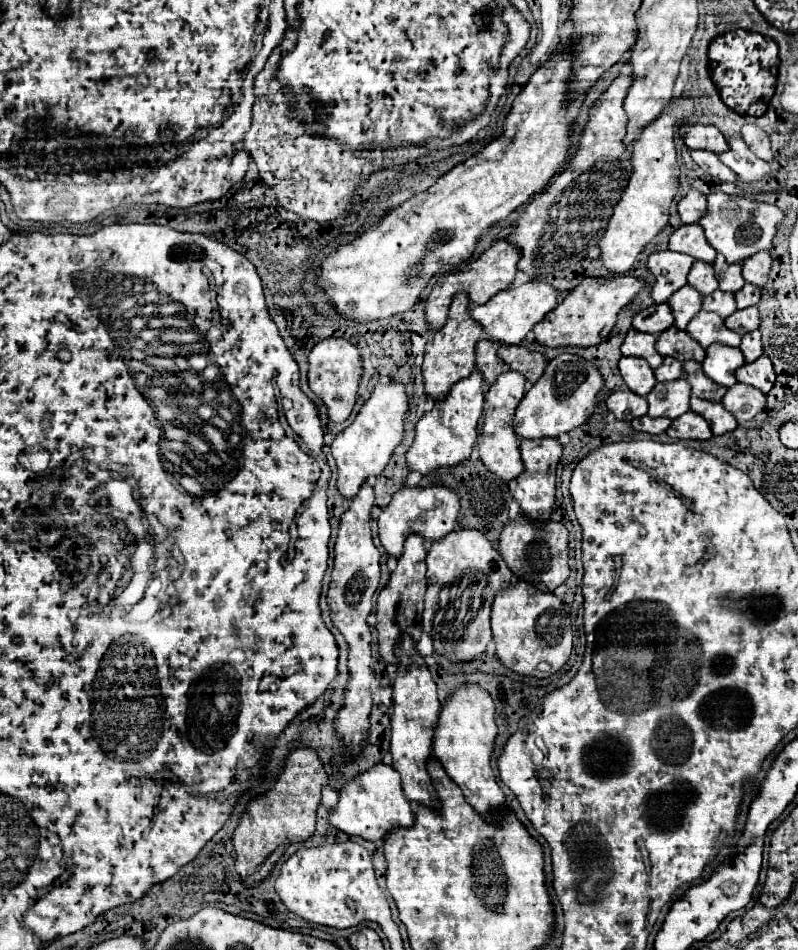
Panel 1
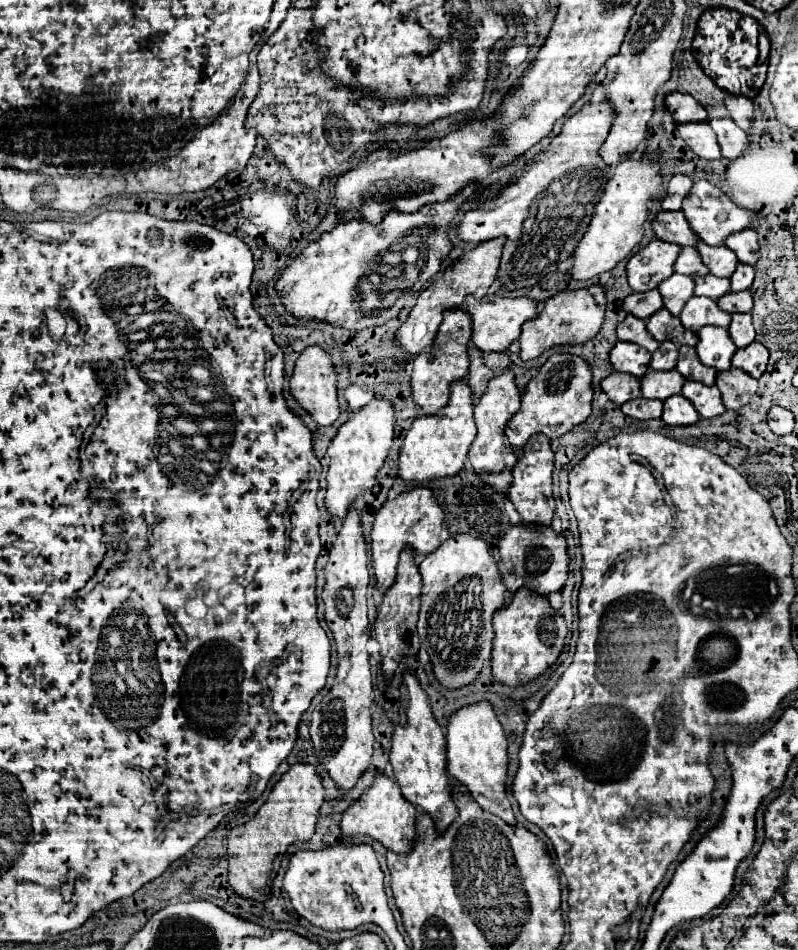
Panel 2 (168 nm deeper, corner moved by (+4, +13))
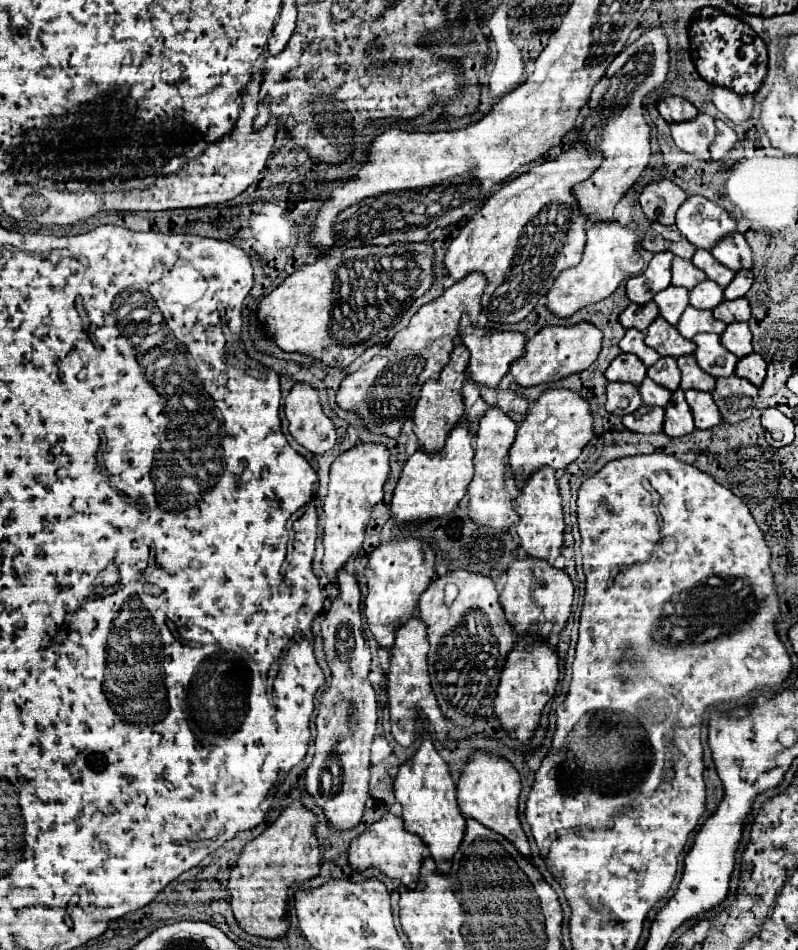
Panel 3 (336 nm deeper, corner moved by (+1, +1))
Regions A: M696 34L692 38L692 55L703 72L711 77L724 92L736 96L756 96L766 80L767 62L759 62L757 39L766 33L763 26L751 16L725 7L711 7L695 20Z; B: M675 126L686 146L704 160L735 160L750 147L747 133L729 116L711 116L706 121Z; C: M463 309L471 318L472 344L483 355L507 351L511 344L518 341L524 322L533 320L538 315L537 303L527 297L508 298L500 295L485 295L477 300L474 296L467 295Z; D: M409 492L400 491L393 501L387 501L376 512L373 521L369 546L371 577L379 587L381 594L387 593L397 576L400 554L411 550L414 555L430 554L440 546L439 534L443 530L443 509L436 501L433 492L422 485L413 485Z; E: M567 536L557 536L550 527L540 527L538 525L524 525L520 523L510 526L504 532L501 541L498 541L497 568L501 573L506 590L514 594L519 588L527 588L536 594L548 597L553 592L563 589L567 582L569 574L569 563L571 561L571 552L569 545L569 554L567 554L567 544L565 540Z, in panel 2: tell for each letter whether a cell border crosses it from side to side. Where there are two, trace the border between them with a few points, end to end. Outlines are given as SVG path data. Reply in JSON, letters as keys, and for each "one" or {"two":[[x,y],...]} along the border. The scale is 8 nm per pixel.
{"A":"one","B":{"two":[[709,120],[709,125],[714,132],[722,158]]},"C":"one","D":"one","E":"one"}

